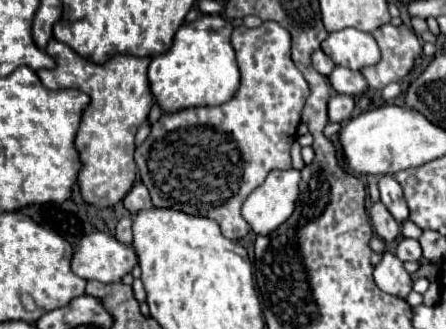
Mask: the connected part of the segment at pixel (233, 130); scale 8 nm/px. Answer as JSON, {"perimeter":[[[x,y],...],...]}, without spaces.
{"perimeter":[[[263,22],[259,28],[239,26],[231,36],[237,64],[241,70],[241,86],[237,94],[221,106],[185,108],[163,114],[151,126],[151,134],[135,148],[135,162],[143,184],[147,186],[155,208],[171,208],[193,216],[205,216],[219,224],[229,240],[239,240],[249,232],[249,224],[241,216],[245,198],[265,180],[271,170],[291,168],[291,144],[297,140],[303,104],[309,96],[309,84],[291,62],[291,36],[277,22]]]}

